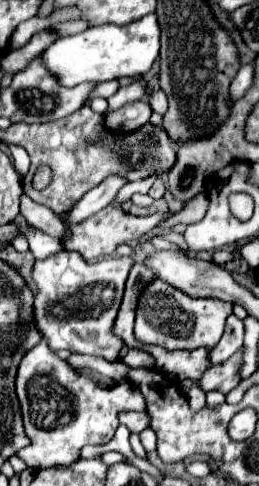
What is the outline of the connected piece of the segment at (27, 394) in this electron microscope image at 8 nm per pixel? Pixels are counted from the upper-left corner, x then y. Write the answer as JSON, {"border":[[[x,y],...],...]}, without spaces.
{"border":[[[47,341],[39,343],[23,357],[23,363],[17,373],[17,397],[21,403],[25,433],[31,439],[31,445],[19,451],[17,455],[27,463],[27,467],[33,467],[33,469],[45,469],[55,465],[69,467],[79,459],[79,451],[87,443],[105,445],[113,437],[119,425],[119,419],[117,419],[119,411],[145,411],[145,397],[135,385],[129,383],[129,385],[115,385],[113,389],[103,389],[93,379],[81,377],[65,359],[57,357],[57,353],[49,349]]]}

